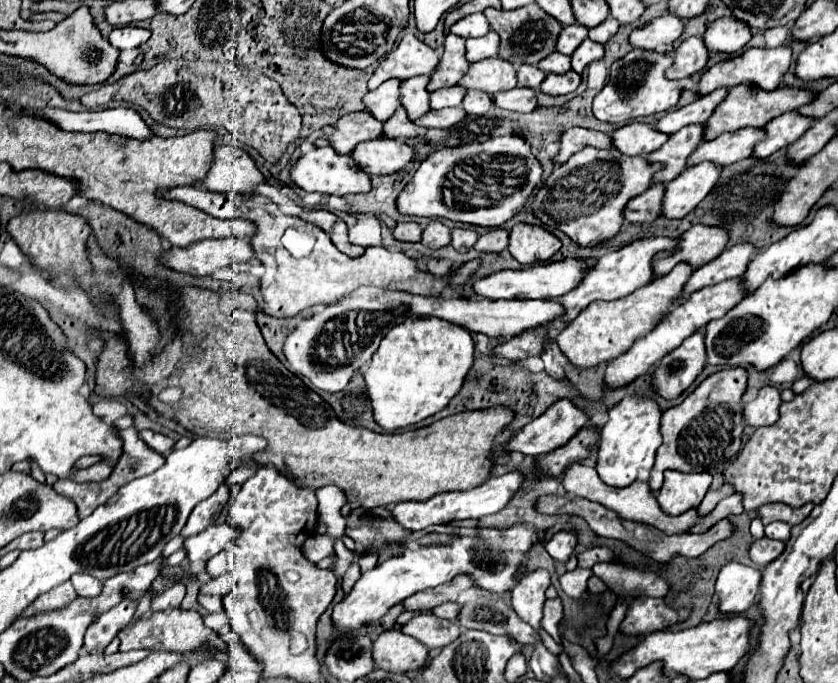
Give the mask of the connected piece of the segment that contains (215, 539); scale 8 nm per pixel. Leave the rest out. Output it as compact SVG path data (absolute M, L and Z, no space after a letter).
M211 525L205 531L201 531L195 537L185 539L183 547L187 551L189 563L207 563L213 555L217 555L233 537L237 537L239 531L235 531L231 525Z

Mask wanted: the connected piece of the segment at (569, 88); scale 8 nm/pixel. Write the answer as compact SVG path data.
M567 71L563 75L547 75L543 79L543 83L539 85L539 89L545 93L545 95L567 95L567 93L573 93L581 83L581 75L577 75L575 71Z

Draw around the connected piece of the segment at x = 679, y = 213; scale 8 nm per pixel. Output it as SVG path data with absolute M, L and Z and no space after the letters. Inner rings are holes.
M699 163L687 167L677 179L665 183L665 197L661 215L665 219L683 219L719 181L719 167L713 163Z

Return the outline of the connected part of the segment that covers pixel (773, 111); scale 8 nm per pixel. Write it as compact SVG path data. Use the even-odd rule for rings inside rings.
M739 85L739 87L731 87L725 95L725 99L717 105L717 109L713 111L711 119L707 119L703 131L705 131L705 141L711 141L715 137L719 137L721 133L727 131L737 131L743 127L763 127L765 123L769 123L771 119L787 113L787 111L797 111L799 107L807 105L813 101L813 93L809 91L801 91L801 89L791 89L791 87L777 87L775 91L761 91L749 85Z

